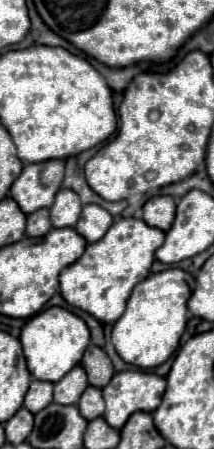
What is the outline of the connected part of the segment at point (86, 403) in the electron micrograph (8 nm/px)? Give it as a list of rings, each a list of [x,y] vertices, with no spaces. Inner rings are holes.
[[[87,387],[87,391],[81,395],[77,407],[79,407],[81,415],[83,415],[87,421],[101,417],[103,411],[105,411],[105,401],[103,401],[101,389],[97,389],[97,387]]]

